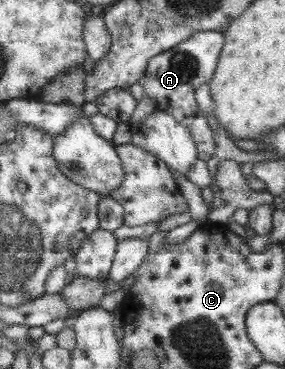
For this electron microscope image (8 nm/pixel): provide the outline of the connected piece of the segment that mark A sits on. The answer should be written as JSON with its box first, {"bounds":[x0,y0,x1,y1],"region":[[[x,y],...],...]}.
{"bounds":[142,31,225,161],"region":[[[199,31],[184,42],[152,58],[142,80],[144,94],[155,101],[156,109],[175,116],[192,132],[197,143],[199,159],[208,161],[216,153],[214,133],[196,99],[197,89],[209,83],[219,67],[225,37],[219,31]]]}

